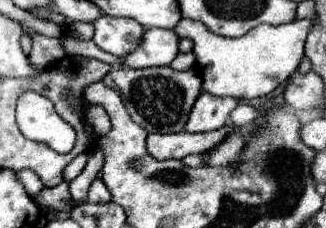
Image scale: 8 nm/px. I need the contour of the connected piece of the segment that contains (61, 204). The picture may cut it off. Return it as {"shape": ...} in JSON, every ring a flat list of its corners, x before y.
{"shape":[[63,181,61,185,57,185,55,189,43,189,41,195,37,197,37,203,41,207,49,207,53,211,71,211,73,207,73,199,69,193,69,183]]}

